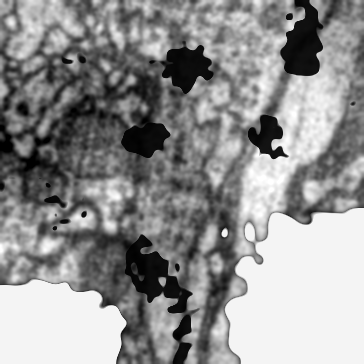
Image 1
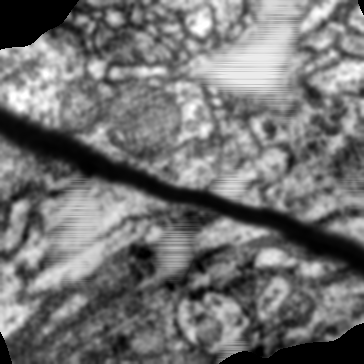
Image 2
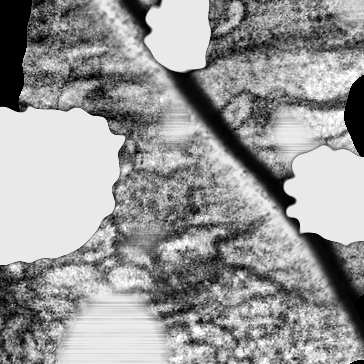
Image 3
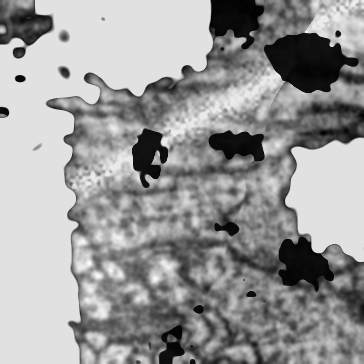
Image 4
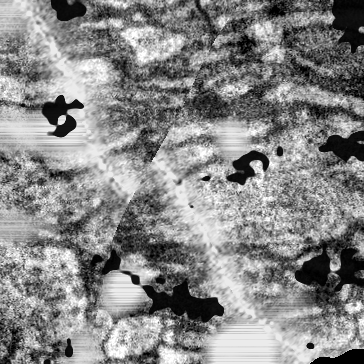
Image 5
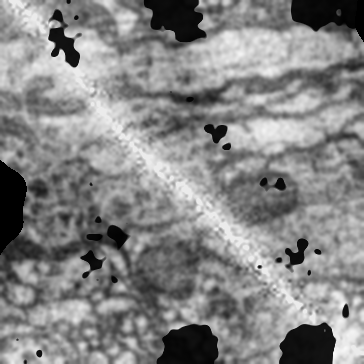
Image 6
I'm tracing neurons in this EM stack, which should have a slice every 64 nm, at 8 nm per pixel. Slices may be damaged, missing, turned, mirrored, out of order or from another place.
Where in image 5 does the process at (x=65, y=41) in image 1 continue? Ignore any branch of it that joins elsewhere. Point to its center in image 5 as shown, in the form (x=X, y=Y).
(x=135, y=336)

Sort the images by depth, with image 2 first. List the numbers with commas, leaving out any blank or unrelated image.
2, 1, 6, 3, 4, 5

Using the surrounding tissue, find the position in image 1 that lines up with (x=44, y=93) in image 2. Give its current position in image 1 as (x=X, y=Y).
(x=8, y=202)

